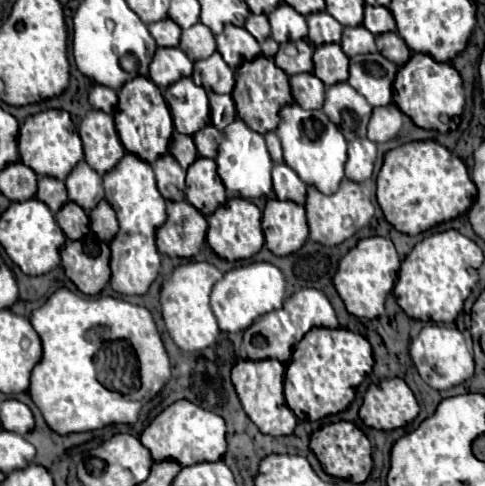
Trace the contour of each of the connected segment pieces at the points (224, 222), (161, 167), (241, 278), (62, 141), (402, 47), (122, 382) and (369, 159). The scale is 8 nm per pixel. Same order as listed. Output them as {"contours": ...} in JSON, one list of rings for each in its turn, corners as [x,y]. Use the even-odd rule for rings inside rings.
{"contours":[[[[231,198],[221,208],[217,208],[209,218],[207,242],[213,252],[225,260],[245,260],[255,256],[263,248],[263,230],[261,230],[261,210],[245,200],[245,198]]],[[[163,154],[151,166],[161,196],[171,202],[185,200],[185,170],[177,164],[177,160],[171,154]]],[[[251,262],[233,268],[211,290],[211,310],[223,332],[241,332],[259,316],[279,310],[285,300],[285,276],[271,262]]],[[[45,110],[29,116],[19,132],[19,156],[21,162],[33,168],[39,176],[53,176],[57,180],[65,180],[75,168],[75,164],[83,158],[81,138],[69,114],[65,110]]],[[[385,32],[377,36],[377,48],[385,58],[393,60],[397,66],[403,66],[411,58],[411,50],[397,32]]],[[[59,288],[31,314],[31,326],[43,342],[43,358],[33,368],[29,394],[57,434],[89,432],[107,424],[135,424],[139,408],[159,394],[171,376],[169,356],[151,312],[121,298],[85,300]]],[[[369,138],[349,142],[349,158],[345,164],[345,176],[353,182],[363,182],[373,174],[373,162],[377,146]]]]}

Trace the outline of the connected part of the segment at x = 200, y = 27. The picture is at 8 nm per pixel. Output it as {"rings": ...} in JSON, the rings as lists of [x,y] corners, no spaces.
{"rings":[[[197,22],[193,28],[183,30],[179,48],[181,48],[191,60],[209,58],[209,56],[217,50],[217,48],[215,48],[213,32],[211,32],[205,24],[201,24],[201,22]]]}

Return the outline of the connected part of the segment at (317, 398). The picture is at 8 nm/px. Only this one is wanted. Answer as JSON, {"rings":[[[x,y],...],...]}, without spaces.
{"rings":[[[311,328],[293,352],[285,374],[285,402],[299,420],[319,420],[343,412],[355,398],[355,388],[373,368],[367,338],[347,328]]]}

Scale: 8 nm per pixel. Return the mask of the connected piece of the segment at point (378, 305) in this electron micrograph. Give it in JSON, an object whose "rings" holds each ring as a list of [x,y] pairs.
{"rings":[[[371,236],[365,240],[359,240],[355,248],[351,248],[339,262],[339,270],[333,278],[333,284],[343,298],[347,312],[357,318],[379,318],[385,312],[385,298],[391,292],[397,270],[399,270],[399,256],[395,252],[395,246],[389,238]]]}

